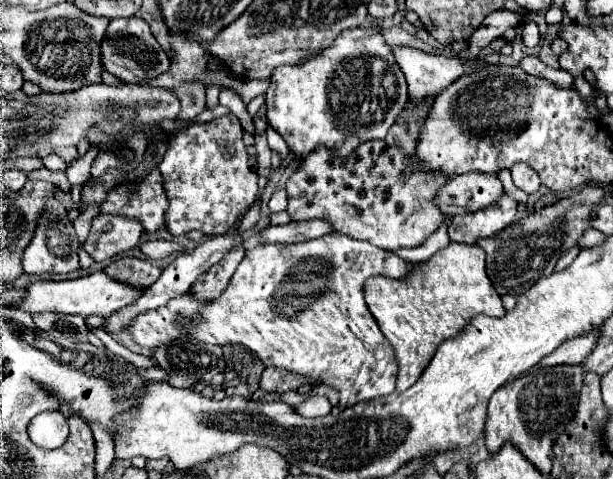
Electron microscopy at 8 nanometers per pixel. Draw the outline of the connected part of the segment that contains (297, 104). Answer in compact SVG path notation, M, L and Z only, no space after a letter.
M351 28L321 54L297 66L279 66L267 92L267 122L297 156L317 146L349 154L361 142L383 138L407 100L407 84L391 48L373 28Z

